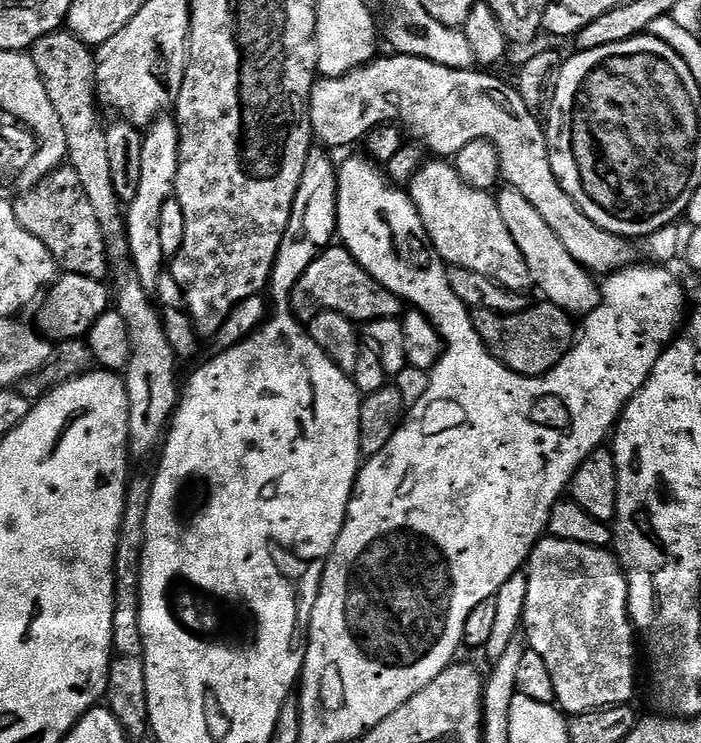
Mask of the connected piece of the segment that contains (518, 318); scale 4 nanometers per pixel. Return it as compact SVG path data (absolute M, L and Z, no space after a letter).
M533 303L525 312L516 312L512 316L501 316L494 310L485 308L478 308L472 312L472 325L478 338L488 348L488 353L520 376L545 376L551 368L558 366L558 362L562 362L562 358L572 349L574 343L573 317L562 311L557 304L539 303Z

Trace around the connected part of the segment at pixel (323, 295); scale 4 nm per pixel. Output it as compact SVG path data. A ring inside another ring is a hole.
M343 246L323 249L318 258L306 266L306 274L298 278L290 303L292 315L301 322L311 320L318 312L337 312L353 322L395 320L402 312L402 301L377 282Z

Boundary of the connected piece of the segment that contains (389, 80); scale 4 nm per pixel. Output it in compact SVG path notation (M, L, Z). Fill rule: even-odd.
M399 54L383 56L341 76L317 79L312 87L308 99L308 121L312 123L313 137L325 149L348 148L359 140L361 143L368 133L389 122L403 129L415 143L423 146L436 158L454 158L460 153L462 146L466 146L466 142L488 140L498 152L500 175L506 181L507 187L518 189L522 198L526 198L526 202L530 202L530 206L534 206L534 210L542 214L546 226L550 226L550 230L558 234L558 242L562 242L562 246L570 250L570 254L582 267L593 274L611 274L629 267L637 259L635 250L628 245L631 243L625 237L615 236L586 218L586 214L570 198L570 194L562 190L550 166L545 125L534 114L530 114L530 110L526 110L526 102L522 102L520 93L509 81L507 84L506 81L491 76L488 73L491 71L488 70L451 68L438 62Z

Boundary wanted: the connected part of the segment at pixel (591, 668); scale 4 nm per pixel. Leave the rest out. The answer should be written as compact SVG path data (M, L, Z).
M553 536L541 538L536 541L536 547L532 555L528 557L526 565L528 585L526 586L526 606L524 607L524 619L522 621L522 636L527 647L542 657L546 667L550 670L550 678L554 678L554 694L556 704L565 713L593 712L595 708L615 708L629 703L628 700L636 692L636 644L638 648L638 633L632 627L632 619L628 613L628 579L624 577L624 570L620 567L620 561L608 548L595 548L594 546L582 546L582 542L566 542Z

